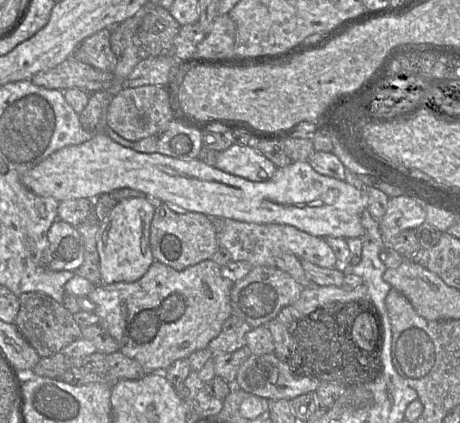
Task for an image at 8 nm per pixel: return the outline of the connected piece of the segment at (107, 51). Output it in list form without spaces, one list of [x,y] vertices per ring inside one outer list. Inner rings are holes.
[[[110,29],[94,33],[81,43],[73,56],[96,69],[114,73],[118,57],[111,49],[110,37]]]

